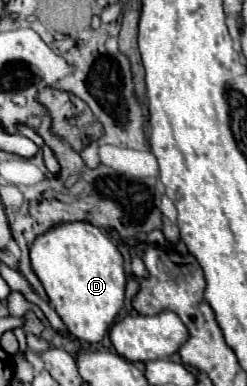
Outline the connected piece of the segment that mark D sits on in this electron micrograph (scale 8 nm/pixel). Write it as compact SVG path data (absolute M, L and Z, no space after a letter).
M88 221L54 225L54 229L36 237L30 247L30 263L68 331L82 341L98 343L124 305L128 277L124 257L110 235Z

